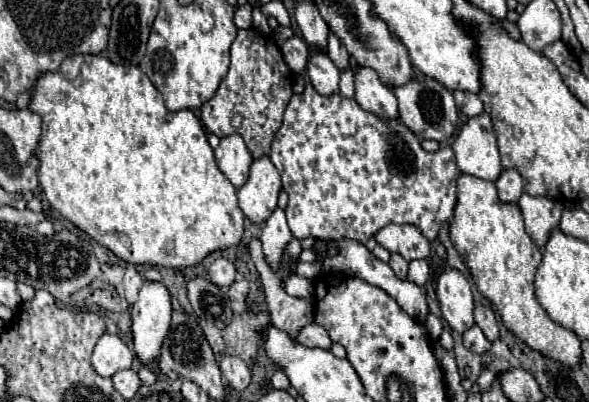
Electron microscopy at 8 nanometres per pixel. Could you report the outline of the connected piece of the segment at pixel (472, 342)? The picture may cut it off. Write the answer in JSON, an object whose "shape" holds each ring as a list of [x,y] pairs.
{"shape":[[[472,326],[470,330],[466,330],[462,338],[464,338],[464,346],[466,346],[468,350],[476,352],[476,354],[484,354],[484,352],[488,352],[490,346],[492,346],[492,342],[486,340],[484,332],[482,332],[478,326]]]}

